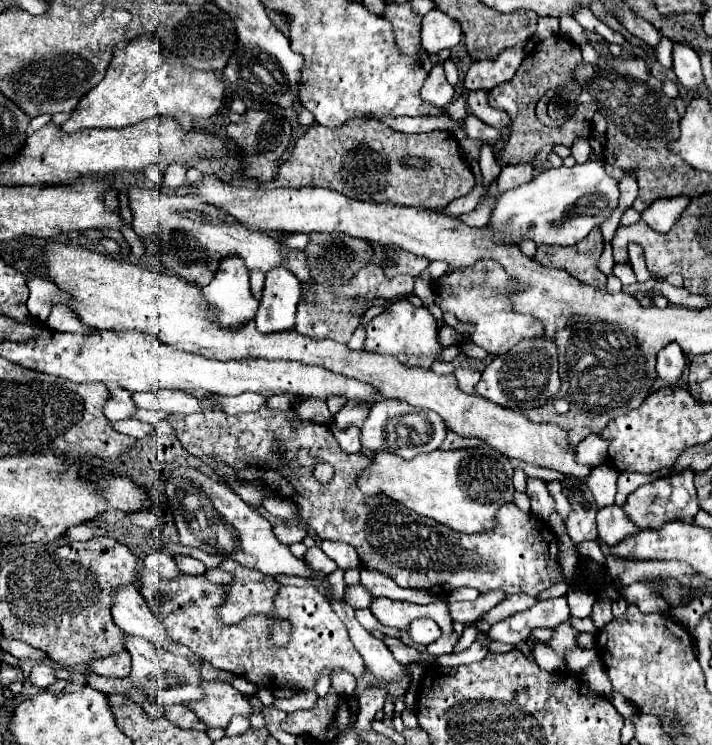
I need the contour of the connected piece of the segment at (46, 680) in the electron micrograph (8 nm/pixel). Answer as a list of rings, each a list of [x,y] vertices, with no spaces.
[[[36,663],[30,671],[30,683],[36,685],[36,687],[48,687],[50,683],[54,683],[56,677],[54,677],[54,669],[50,665],[44,665],[44,663]]]

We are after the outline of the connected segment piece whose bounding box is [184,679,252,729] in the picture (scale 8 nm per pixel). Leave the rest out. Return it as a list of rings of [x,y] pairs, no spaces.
[[[200,679],[204,695],[198,701],[184,703],[190,711],[196,713],[200,721],[204,721],[208,727],[228,727],[232,715],[252,715],[252,707],[248,699],[234,689],[230,683],[222,681],[204,681]]]

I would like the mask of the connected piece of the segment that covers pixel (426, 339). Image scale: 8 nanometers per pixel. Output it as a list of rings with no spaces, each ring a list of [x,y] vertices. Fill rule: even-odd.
[[[400,299],[400,301],[394,301],[382,315],[374,317],[368,323],[368,337],[366,337],[364,349],[372,353],[392,355],[392,357],[396,357],[398,353],[436,355],[438,351],[442,351],[442,345],[438,339],[434,315],[426,307],[414,307],[408,299]]]

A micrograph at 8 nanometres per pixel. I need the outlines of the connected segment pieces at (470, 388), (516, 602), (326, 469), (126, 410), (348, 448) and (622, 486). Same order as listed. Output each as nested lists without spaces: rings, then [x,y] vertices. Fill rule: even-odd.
[[[456,369],[456,377],[458,377],[458,385],[464,393],[474,393],[476,383],[480,381],[480,373],[474,369]]]
[[[522,593],[522,595],[508,595],[508,597],[504,599],[504,603],[496,605],[492,611],[488,611],[486,615],[482,615],[482,619],[492,625],[492,623],[498,623],[498,621],[514,615],[514,613],[520,613],[520,611],[524,611],[524,609],[530,609],[536,601],[538,601],[538,599],[534,599],[534,597],[530,597],[530,595],[524,595],[524,593]]]
[[[318,463],[318,465],[314,467],[314,477],[316,477],[316,481],[318,481],[320,485],[326,485],[326,483],[332,481],[334,469],[332,469],[328,463]]]
[[[120,387],[110,389],[110,397],[106,399],[106,403],[102,407],[104,417],[108,417],[110,421],[128,419],[134,411],[136,411],[136,407],[132,407],[132,393],[130,391],[124,391]]]
[[[332,421],[328,423],[330,429],[334,431],[334,437],[338,439],[340,447],[346,451],[346,453],[358,453],[362,449],[360,445],[360,427],[346,427],[346,429],[340,429],[336,427]]]
[[[672,467],[670,469],[662,469],[662,471],[656,471],[656,473],[650,473],[650,475],[642,475],[642,473],[628,473],[628,471],[624,471],[624,473],[620,473],[620,477],[618,477],[618,493],[616,493],[616,505],[624,505],[624,499],[632,493],[632,491],[636,491],[638,487],[642,487],[642,485],[646,485],[646,483],[652,483],[652,481],[656,481],[656,479],[660,479],[660,477],[666,477],[666,475],[670,475],[672,473]]]

